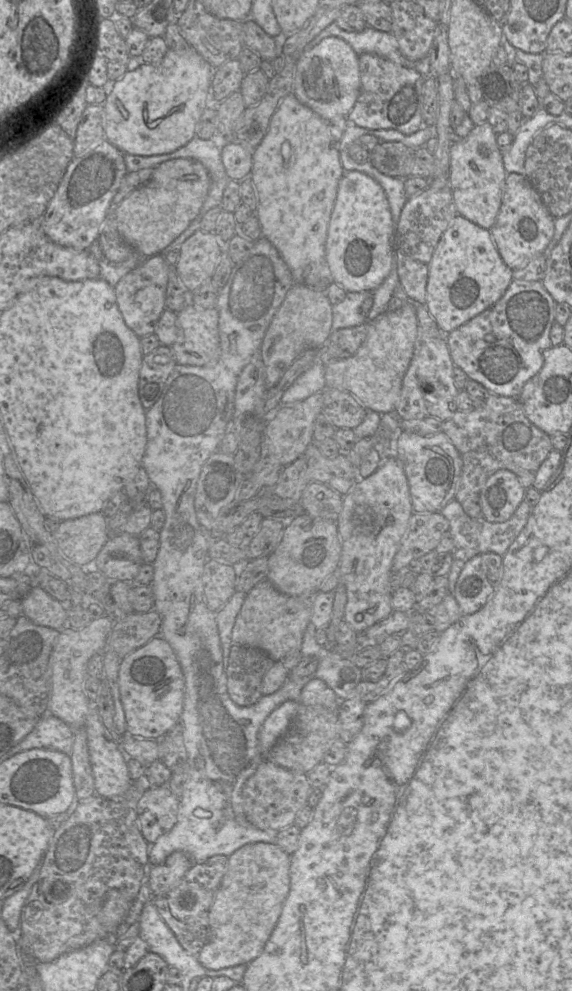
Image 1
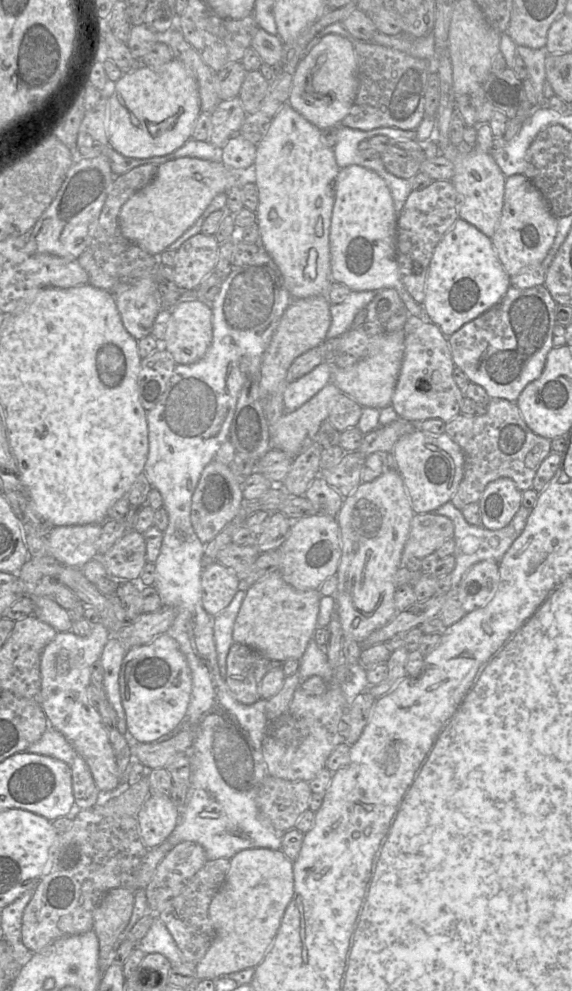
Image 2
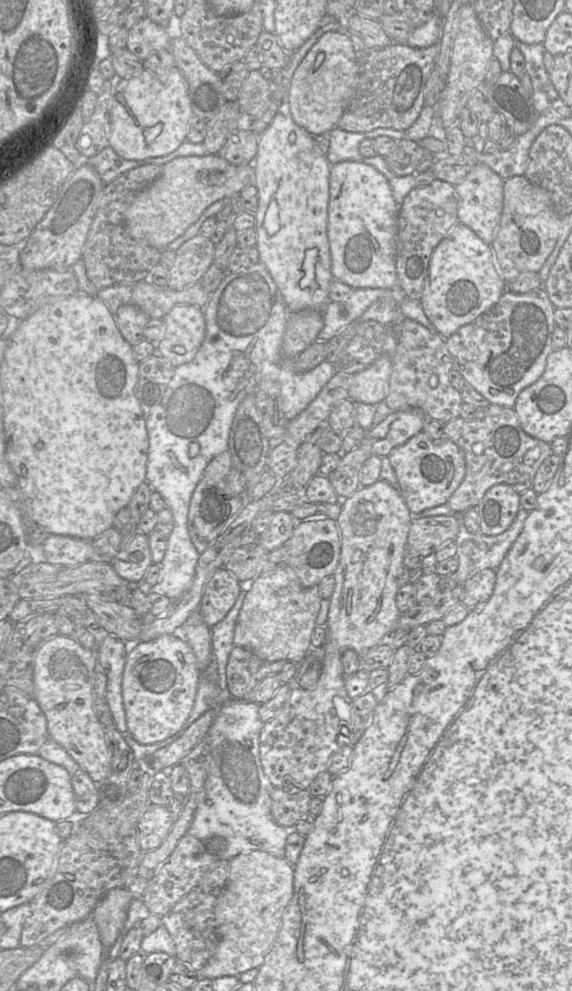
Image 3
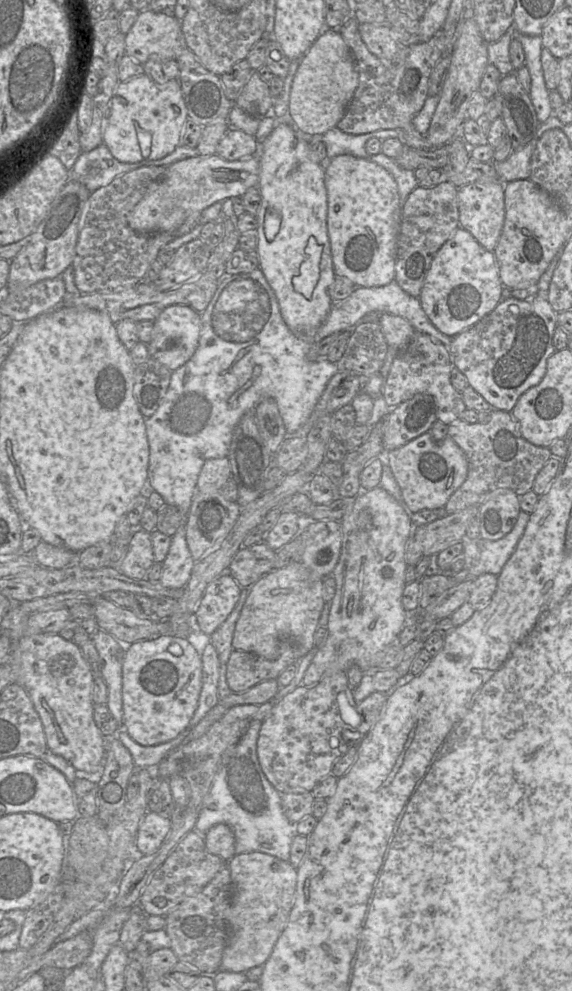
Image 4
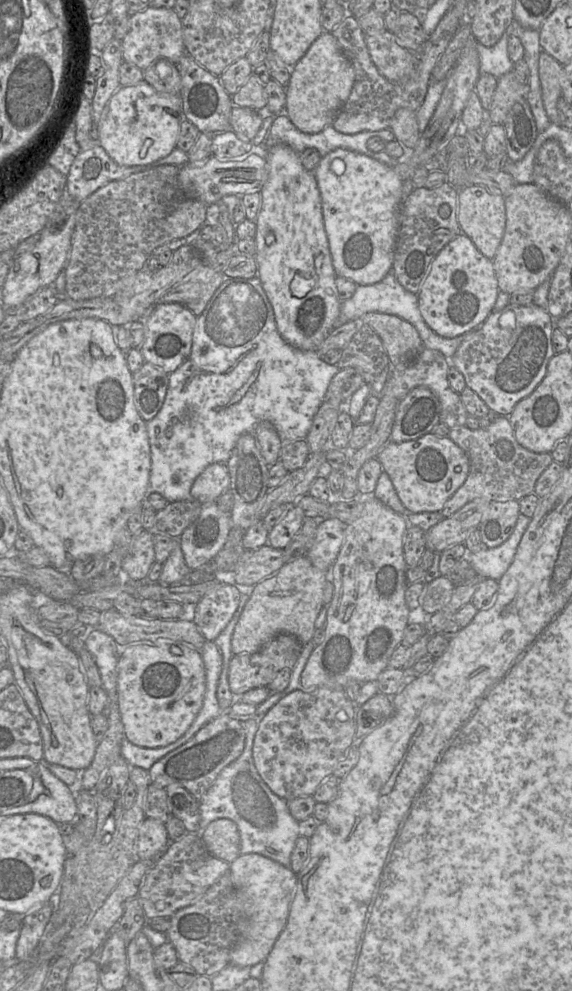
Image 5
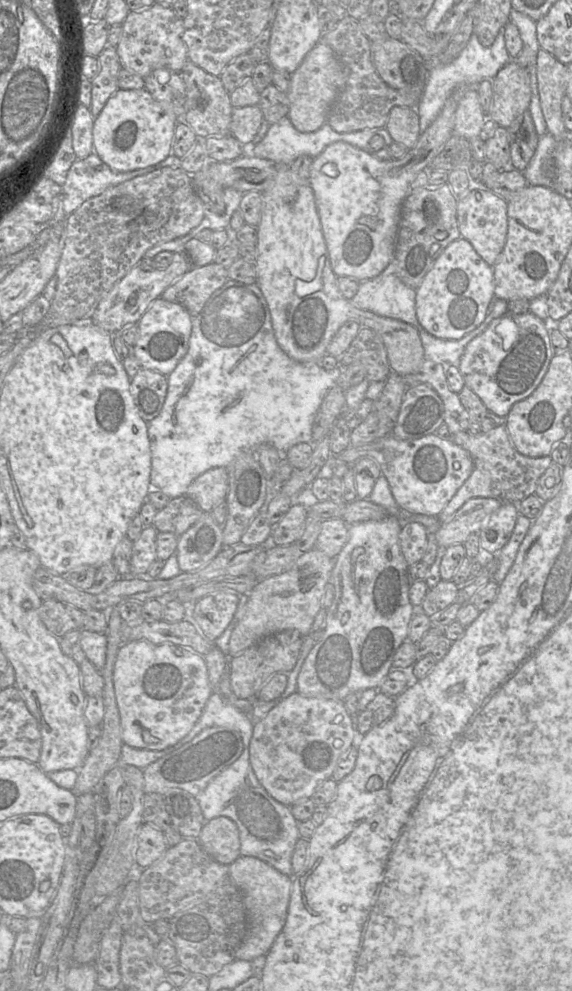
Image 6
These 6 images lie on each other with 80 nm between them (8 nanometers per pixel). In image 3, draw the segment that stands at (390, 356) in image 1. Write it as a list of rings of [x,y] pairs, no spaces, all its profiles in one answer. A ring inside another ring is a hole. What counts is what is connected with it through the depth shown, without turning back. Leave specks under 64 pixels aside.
[[[382,354],[369,367],[349,376],[348,397],[354,403],[377,405],[388,393],[392,358]]]

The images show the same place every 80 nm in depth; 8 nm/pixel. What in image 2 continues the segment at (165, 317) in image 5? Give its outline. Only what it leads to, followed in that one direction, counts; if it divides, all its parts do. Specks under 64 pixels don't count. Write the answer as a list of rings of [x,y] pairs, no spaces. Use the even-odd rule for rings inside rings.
[[[196,297],[182,298],[171,308],[171,320],[161,346],[172,354],[177,364],[191,364],[200,360],[212,341],[212,317],[209,304]]]

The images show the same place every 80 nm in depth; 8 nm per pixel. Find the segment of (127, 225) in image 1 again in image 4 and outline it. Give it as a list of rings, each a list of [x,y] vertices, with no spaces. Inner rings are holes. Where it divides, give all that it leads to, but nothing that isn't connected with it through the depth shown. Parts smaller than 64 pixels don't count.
[[[214,154],[179,160],[167,166],[164,177],[149,187],[143,198],[129,214],[128,224],[135,232],[140,234],[173,232],[176,231],[192,213],[202,213],[212,204],[223,202],[228,198],[242,197],[249,188],[257,187],[258,182],[259,160],[256,158],[227,161],[217,154]]]

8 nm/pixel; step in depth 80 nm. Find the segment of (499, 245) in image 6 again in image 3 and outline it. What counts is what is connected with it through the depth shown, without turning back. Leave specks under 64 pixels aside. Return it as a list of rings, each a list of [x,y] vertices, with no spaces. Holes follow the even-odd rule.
[[[478,163],[468,173],[465,179],[454,187],[457,194],[458,222],[472,229],[486,244],[491,245],[502,215],[504,179],[487,165]]]

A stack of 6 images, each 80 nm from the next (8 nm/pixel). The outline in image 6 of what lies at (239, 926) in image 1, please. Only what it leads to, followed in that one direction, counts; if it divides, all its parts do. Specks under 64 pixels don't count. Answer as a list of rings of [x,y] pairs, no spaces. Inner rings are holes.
[[[242,855],[229,865],[229,875],[242,893],[248,920],[247,935],[237,949],[235,957],[239,960],[252,961],[268,953],[285,924],[292,877],[282,874],[259,858]]]

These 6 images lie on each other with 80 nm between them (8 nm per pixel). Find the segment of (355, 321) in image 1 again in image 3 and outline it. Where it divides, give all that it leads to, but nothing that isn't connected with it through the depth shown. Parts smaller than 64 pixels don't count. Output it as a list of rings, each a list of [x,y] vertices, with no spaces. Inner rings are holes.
[[[361,288],[352,289],[350,294],[339,302],[329,301],[323,309],[324,325],[316,341],[328,342],[354,320],[358,320],[376,300],[392,297],[391,289]]]

